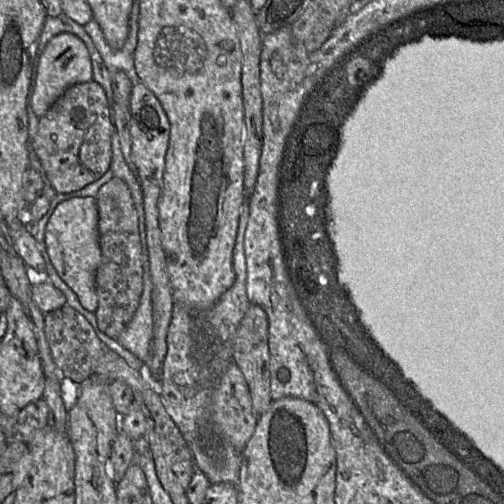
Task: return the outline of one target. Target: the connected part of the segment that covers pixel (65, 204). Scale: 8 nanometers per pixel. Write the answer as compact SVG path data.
M74 197L59 203L45 228L45 246L60 278L74 291L86 310L95 312L98 306L95 274L101 263L96 199Z

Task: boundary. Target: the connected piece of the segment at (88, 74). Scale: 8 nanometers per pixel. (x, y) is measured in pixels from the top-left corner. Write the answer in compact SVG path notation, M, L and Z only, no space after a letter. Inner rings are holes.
M61 33L47 43L34 73L30 105L35 115L42 117L63 92L72 85L93 81L92 64L84 42L70 33Z

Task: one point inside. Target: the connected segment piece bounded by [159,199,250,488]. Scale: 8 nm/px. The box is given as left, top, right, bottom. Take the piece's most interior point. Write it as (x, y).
(199, 344)

